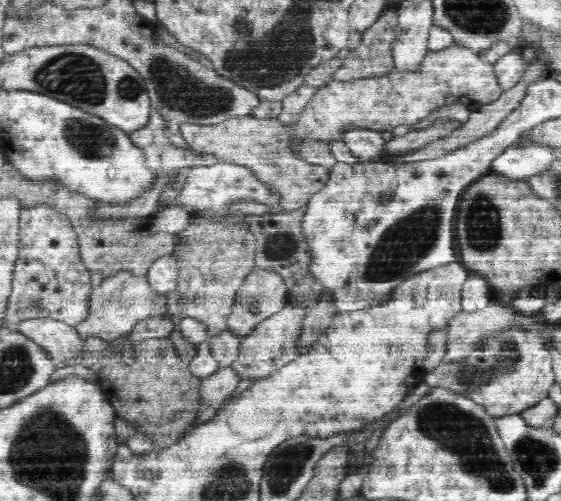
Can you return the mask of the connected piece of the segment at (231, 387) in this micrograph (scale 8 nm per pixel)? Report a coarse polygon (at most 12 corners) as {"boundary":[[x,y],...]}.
{"boundary":[[231,365],[203,383],[204,403],[219,409],[243,376]]}

